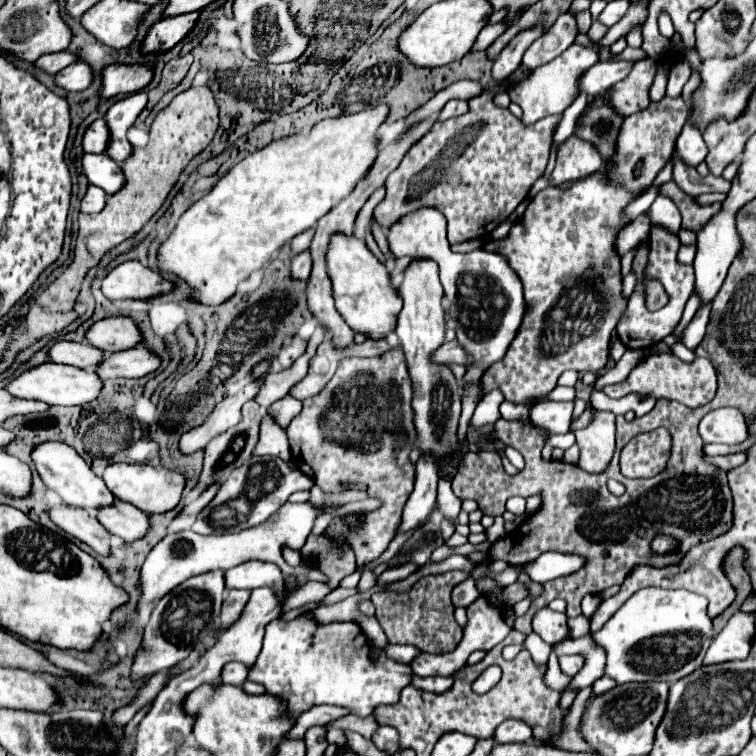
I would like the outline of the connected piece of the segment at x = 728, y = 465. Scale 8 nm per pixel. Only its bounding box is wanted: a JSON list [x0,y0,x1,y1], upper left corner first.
[704,452,747,471]

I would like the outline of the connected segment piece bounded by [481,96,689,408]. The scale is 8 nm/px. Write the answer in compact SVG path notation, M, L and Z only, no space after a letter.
M663 96L659 102L651 102L645 110L627 116L619 134L613 170L585 178L583 182L573 184L569 190L547 186L529 202L519 228L515 224L505 238L489 240L483 244L483 250L501 254L509 262L511 270L517 272L527 304L521 328L513 338L505 358L493 364L481 378L483 396L491 390L501 390L505 400L531 408L557 386L557 378L567 368L575 368L577 372L597 372L607 364L611 330L617 326L627 304L621 298L619 256L615 256L611 240L615 232L629 222L621 210L653 184L657 172L671 158L675 140L687 122L687 114L689 108L681 96Z

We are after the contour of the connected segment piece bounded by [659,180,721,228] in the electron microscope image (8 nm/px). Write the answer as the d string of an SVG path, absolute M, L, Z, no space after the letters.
M673 180L661 184L659 188L661 196L667 196L675 202L675 206L679 208L681 216L683 216L683 228L691 228L691 226L705 226L715 214L721 212L721 204L711 204L711 206L699 206L695 204L695 200L691 196L687 196Z

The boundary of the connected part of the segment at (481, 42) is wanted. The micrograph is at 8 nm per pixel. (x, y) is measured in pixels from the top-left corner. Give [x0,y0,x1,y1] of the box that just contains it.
[471,24,505,52]

